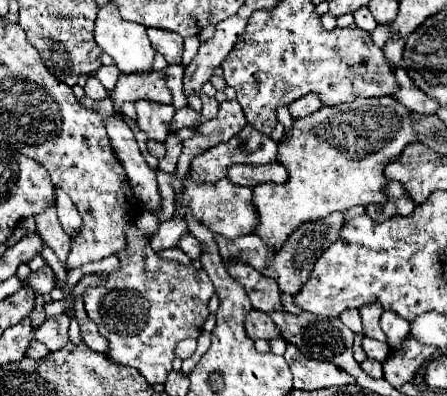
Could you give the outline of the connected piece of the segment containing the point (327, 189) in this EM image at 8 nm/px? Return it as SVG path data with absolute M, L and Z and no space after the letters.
M376 97L376 99L356 99L348 105L322 107L316 113L296 119L290 135L280 143L280 163L288 167L290 179L282 185L258 185L254 187L254 205L260 213L260 225L256 227L256 235L260 235L274 249L280 249L288 235L302 225L304 221L316 221L332 211L348 211L354 205L384 205L388 201L386 185L388 179L384 169L390 161L396 161L404 151L404 145L418 141L412 111L398 103L394 97Z

